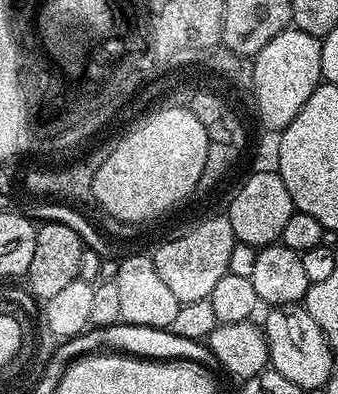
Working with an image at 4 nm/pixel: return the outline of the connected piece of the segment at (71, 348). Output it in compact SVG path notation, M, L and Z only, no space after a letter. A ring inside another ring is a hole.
M122 322L115 323L111 326L92 327L81 335L72 339L65 340L59 349L55 351L59 355L59 374L64 376L67 372L67 365L84 355L92 355L102 350L116 350L126 355L134 356L138 359L153 360L192 360L199 363L208 370L219 368L217 358L202 341L178 337L170 329L155 328L149 326L133 326Z

